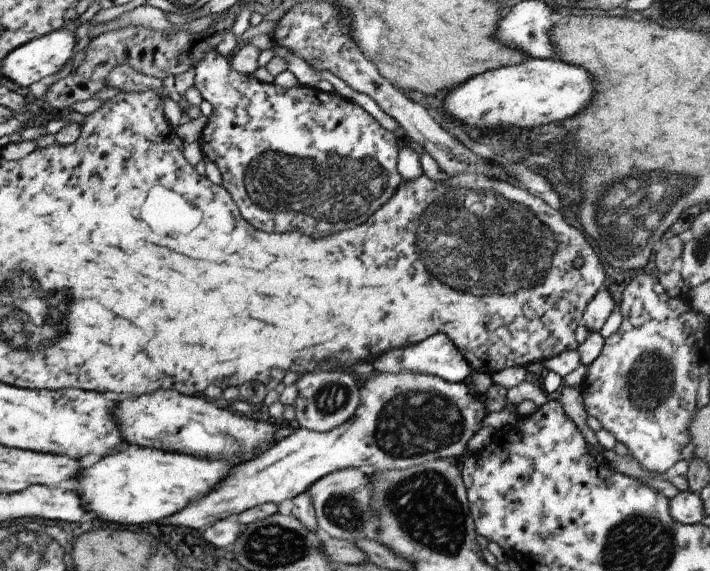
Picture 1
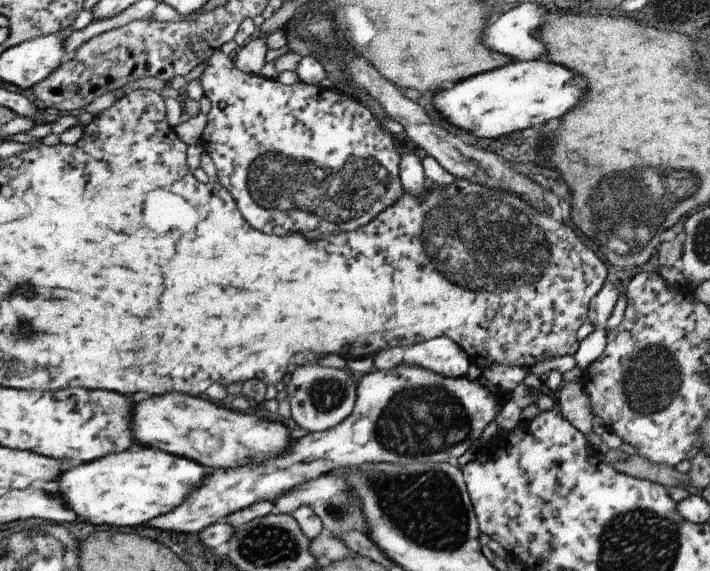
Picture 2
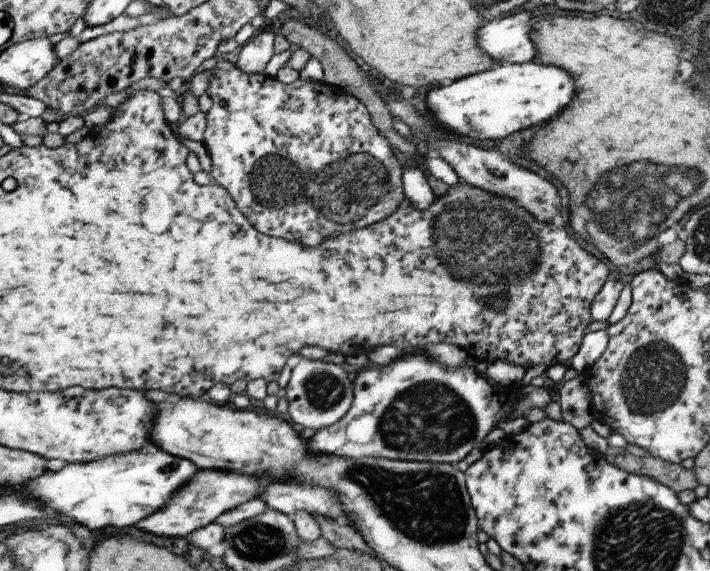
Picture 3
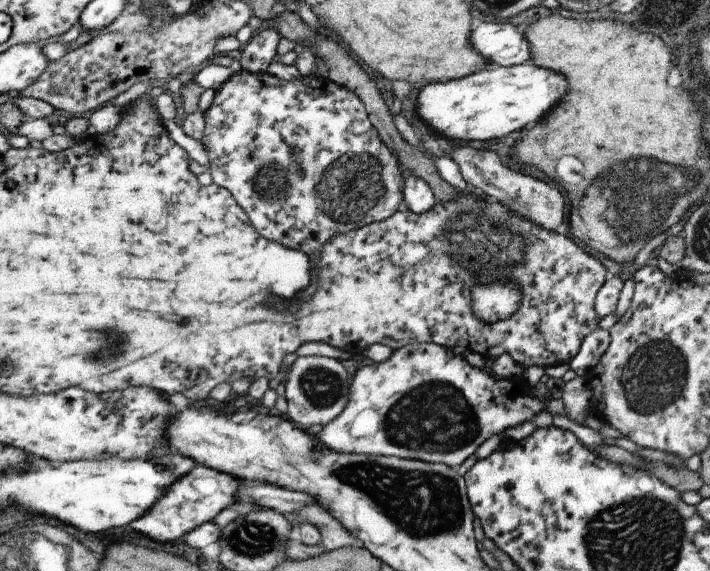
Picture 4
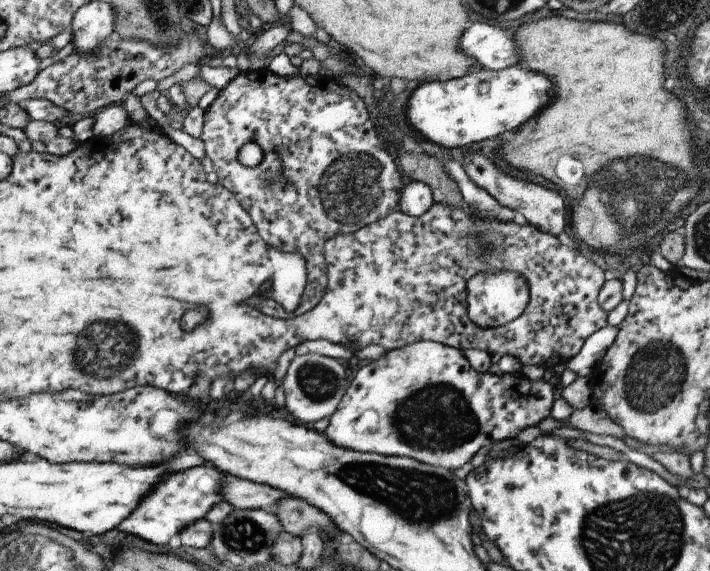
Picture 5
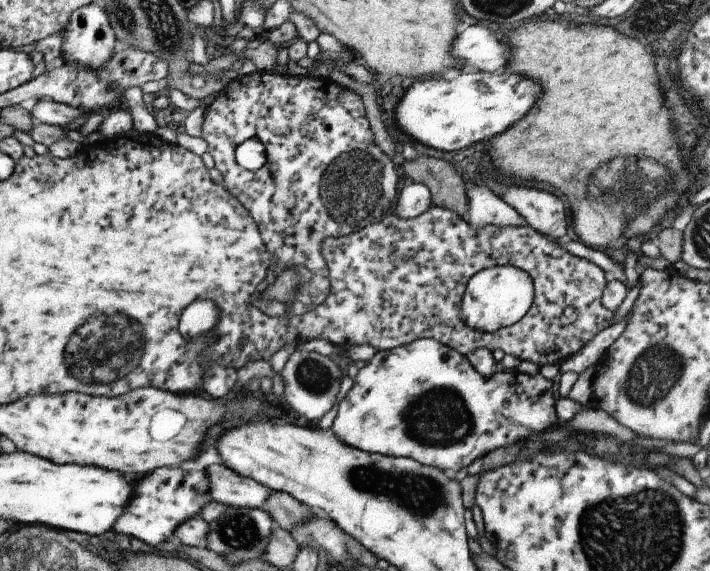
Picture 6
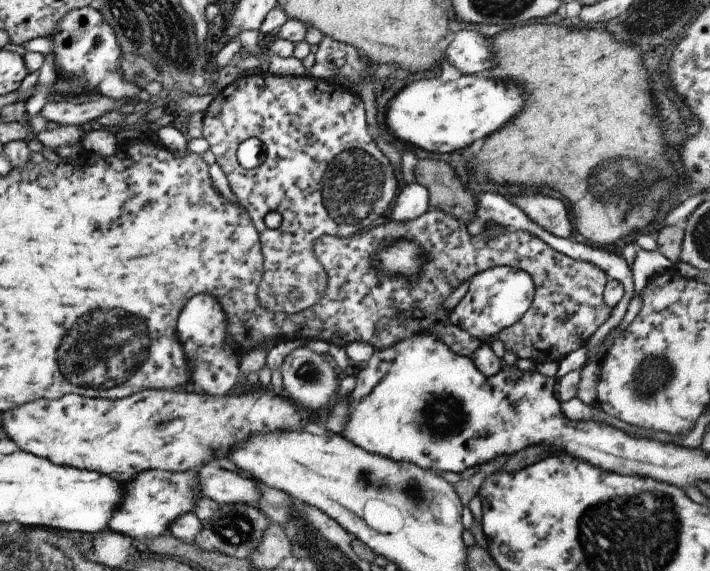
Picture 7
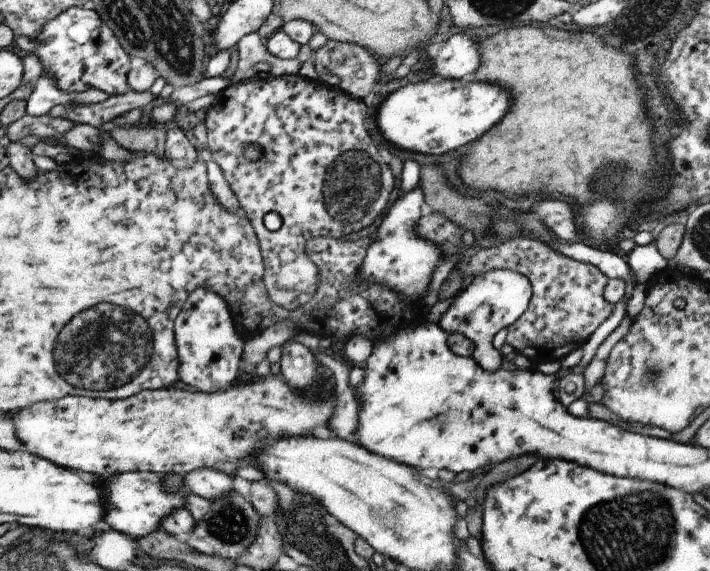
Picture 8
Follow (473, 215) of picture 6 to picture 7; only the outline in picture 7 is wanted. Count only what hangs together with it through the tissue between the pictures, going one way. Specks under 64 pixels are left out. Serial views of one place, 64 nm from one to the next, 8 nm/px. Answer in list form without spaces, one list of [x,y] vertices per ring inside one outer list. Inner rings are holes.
[[[488,192],[485,194],[476,195],[477,198],[477,209],[474,220],[466,227],[467,232],[470,235],[480,235],[485,226],[490,222],[498,223],[506,229],[512,231],[526,231],[531,236],[542,239],[546,244],[549,244],[554,250],[561,252],[562,254],[568,255],[570,258],[579,261],[586,261],[596,266],[599,266],[606,274],[608,278],[616,279],[619,283],[623,284],[625,293],[623,294],[622,300],[616,303],[616,306],[612,307],[611,315],[596,329],[596,332],[591,336],[591,339],[585,344],[587,350],[588,361],[594,358],[598,358],[601,354],[602,343],[607,337],[621,325],[625,312],[627,311],[630,299],[634,295],[634,279],[633,272],[628,264],[624,260],[624,257],[620,257],[618,254],[614,254],[605,248],[593,248],[582,242],[572,242],[572,240],[565,239],[562,237],[554,236],[551,232],[548,232],[542,225],[536,224],[518,205],[510,202],[505,196],[501,196],[497,193]]]

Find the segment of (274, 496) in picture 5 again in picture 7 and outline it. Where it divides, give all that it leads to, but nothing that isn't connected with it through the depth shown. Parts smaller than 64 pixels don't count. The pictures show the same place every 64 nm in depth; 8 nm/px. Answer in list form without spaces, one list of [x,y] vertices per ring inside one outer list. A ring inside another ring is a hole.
[[[210,462],[198,470],[199,490],[202,496],[224,503],[256,504],[260,496],[258,482],[242,473],[231,472]]]

